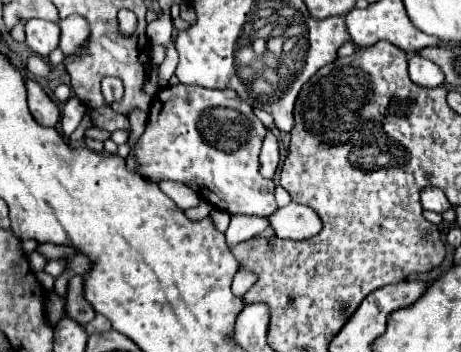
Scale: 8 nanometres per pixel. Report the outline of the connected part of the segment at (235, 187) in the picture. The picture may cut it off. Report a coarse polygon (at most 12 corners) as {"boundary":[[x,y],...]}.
{"boundary":[[160,88],[140,174],[268,216],[266,126],[234,90]]}

